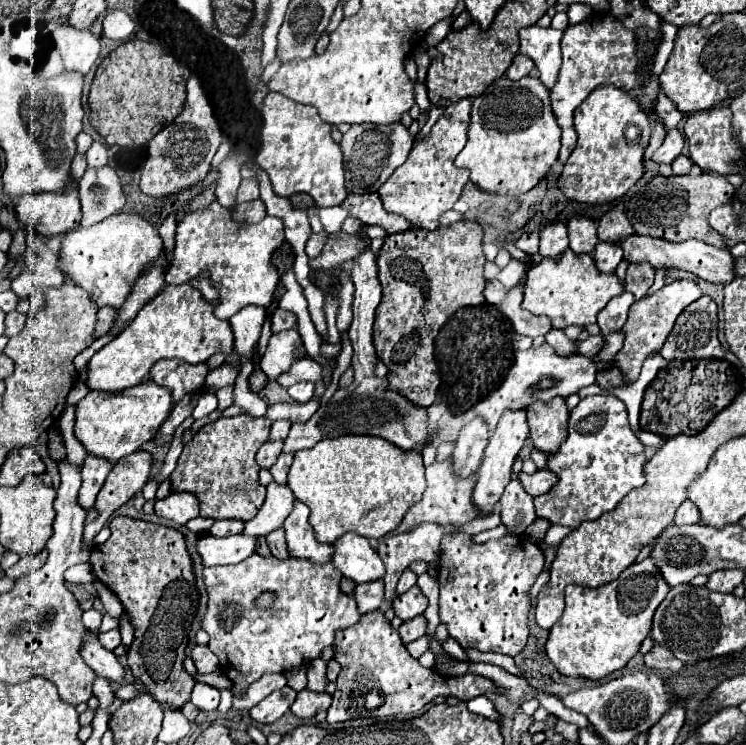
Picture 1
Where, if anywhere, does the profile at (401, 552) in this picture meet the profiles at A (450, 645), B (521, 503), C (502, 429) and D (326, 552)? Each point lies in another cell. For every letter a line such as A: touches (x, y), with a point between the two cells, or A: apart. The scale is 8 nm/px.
A: apart
B: touches (500, 516)
C: touches (487, 515)
D: apart

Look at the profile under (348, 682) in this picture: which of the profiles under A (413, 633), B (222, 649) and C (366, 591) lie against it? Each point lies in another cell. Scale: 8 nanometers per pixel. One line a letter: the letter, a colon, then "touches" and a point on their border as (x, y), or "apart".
A: touches (400, 638)
B: touches (345, 628)
C: touches (372, 611)

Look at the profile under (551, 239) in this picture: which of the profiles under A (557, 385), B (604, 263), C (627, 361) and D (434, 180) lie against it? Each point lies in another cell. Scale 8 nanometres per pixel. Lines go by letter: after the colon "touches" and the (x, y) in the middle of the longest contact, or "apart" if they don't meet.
A: apart
B: apart
C: apart
D: apart

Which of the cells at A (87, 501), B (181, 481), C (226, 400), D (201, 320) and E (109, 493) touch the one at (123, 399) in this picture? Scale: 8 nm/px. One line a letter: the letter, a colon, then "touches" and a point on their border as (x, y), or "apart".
A: touches (101, 457)
B: apart
C: apart
D: touches (121, 390)
E: touches (126, 456)

